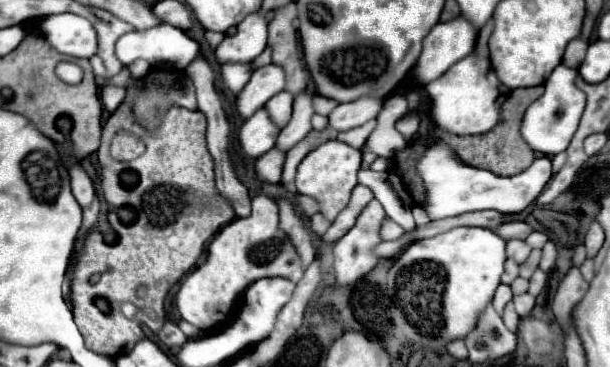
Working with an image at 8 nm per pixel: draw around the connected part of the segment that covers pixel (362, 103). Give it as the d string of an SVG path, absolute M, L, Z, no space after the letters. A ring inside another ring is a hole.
M361 96L355 102L347 102L347 104L339 104L331 116L329 116L329 124L339 130L351 130L357 128L373 118L377 118L377 114L383 110L383 104L387 102L389 96Z

